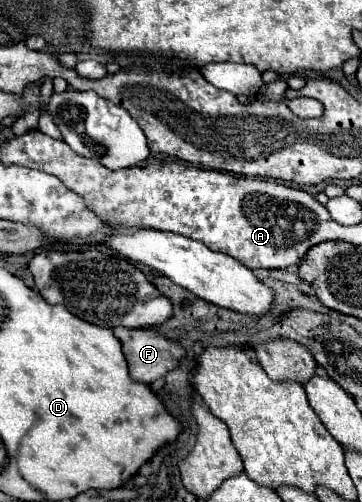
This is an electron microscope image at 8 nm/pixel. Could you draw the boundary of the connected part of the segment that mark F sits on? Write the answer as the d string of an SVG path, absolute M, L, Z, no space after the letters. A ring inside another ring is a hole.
M132 330L130 334L132 338L124 344L122 350L128 360L130 376L136 382L152 384L156 378L176 368L178 360L184 356L184 350L176 342L160 334L148 330Z

